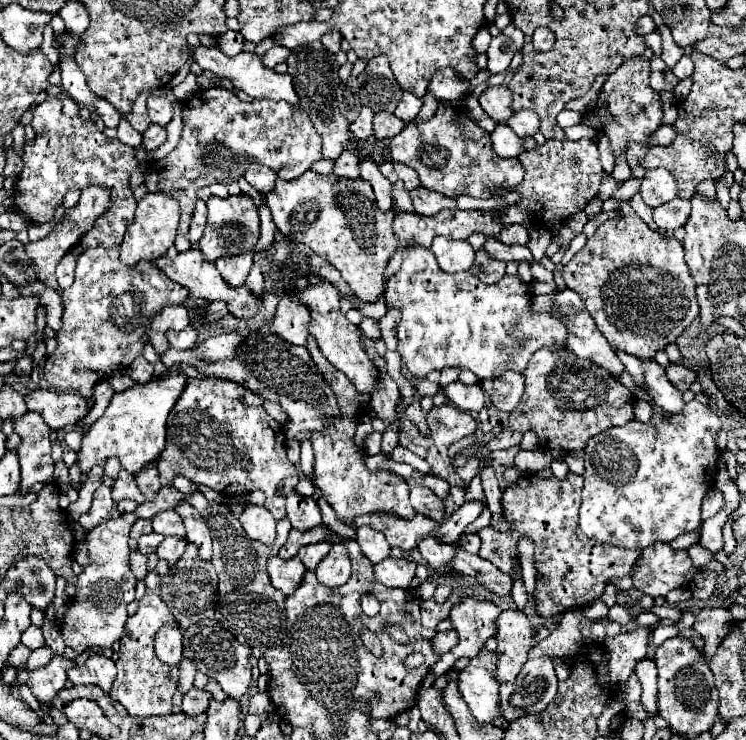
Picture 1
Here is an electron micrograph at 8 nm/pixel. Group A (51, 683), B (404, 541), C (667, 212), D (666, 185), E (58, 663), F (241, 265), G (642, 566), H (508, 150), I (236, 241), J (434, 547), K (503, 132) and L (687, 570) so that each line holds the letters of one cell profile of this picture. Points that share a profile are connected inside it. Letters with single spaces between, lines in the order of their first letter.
A E
B
C
D
F
G L
H K
I
J

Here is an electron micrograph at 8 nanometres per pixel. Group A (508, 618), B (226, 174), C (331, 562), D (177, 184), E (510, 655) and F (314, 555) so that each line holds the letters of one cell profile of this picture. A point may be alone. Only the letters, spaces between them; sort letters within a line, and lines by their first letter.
A E
B D
C
F

